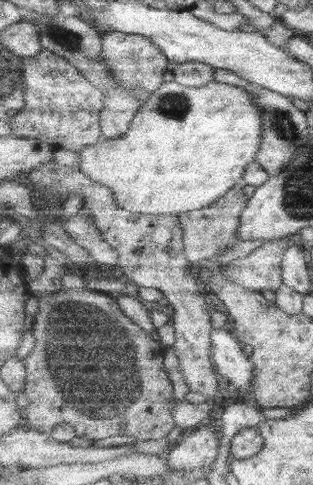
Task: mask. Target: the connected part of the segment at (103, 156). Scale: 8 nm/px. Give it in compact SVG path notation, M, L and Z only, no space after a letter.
M176 80L166 81L160 90L152 93L149 101L140 109L140 112L136 115L135 121L131 126L130 132L125 134L122 140L104 138L104 140L101 139L96 146L88 146L88 148L78 152L82 160L80 166L84 174L90 176L92 180L96 180L98 184L108 186L108 188L112 190L114 196L116 196L118 208L130 210L130 212L134 212L134 214L152 214L156 216L174 214L181 216L186 212L203 210L208 206L215 205L216 202L219 202L224 196L227 196L237 185L242 184L245 179L246 169L248 169L250 164L256 162L259 157L261 146L263 146L264 125L263 110L260 110L255 96L242 87L212 81L210 84L202 86L202 88L196 88L184 86Z

